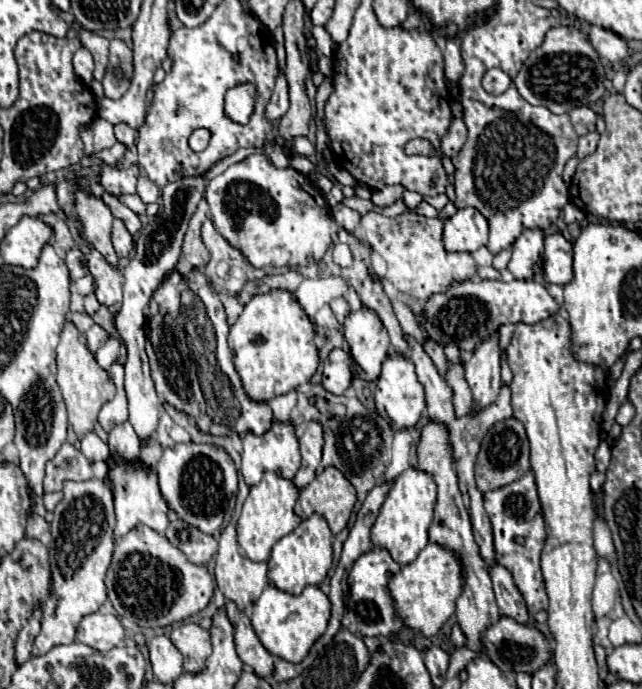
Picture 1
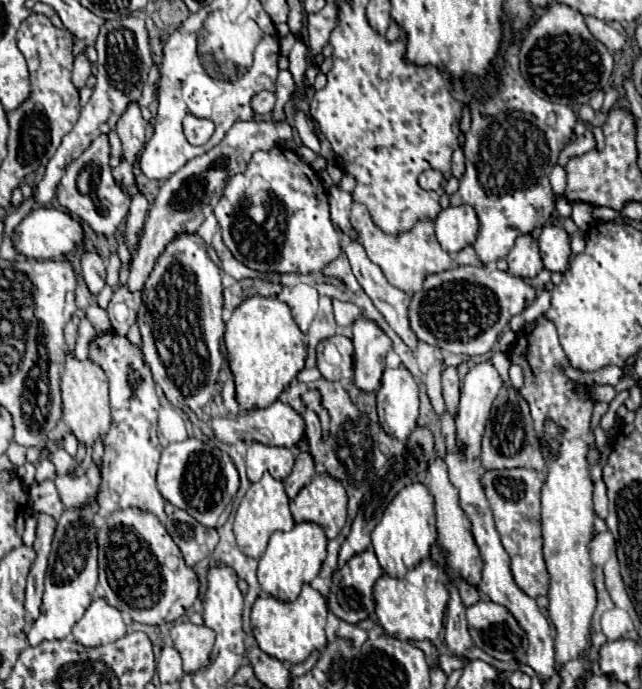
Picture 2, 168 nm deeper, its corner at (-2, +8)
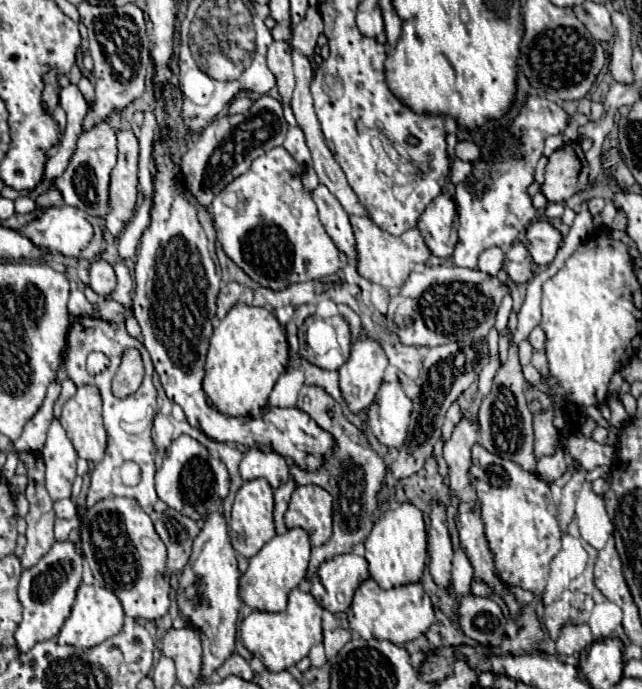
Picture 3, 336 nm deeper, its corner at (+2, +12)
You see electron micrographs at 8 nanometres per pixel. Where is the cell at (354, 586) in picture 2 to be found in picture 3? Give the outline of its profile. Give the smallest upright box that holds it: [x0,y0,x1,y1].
[310,554,368,612]

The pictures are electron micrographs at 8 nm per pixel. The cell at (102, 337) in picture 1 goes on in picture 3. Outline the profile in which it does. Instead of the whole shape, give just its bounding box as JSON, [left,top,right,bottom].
[68,290,94,316]

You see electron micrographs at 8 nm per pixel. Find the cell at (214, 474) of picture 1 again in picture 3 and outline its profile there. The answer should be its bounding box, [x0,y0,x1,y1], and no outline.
[156,436,230,520]

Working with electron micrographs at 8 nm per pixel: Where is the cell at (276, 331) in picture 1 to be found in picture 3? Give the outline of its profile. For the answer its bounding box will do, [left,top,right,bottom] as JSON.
[204,304,288,416]

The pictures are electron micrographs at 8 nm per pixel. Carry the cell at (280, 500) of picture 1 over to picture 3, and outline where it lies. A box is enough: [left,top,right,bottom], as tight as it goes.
[230,478,274,558]

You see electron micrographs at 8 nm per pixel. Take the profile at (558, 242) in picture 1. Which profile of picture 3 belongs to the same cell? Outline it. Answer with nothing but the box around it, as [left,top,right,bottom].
[524,220,562,266]

